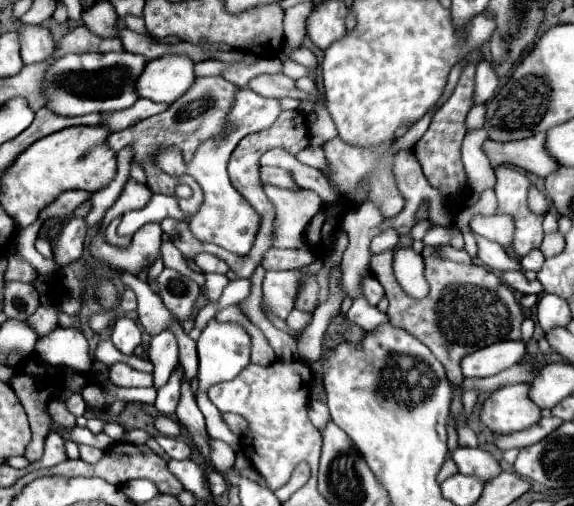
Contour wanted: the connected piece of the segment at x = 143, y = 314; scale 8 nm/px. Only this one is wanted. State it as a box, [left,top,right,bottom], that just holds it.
[122,274,180,334]

